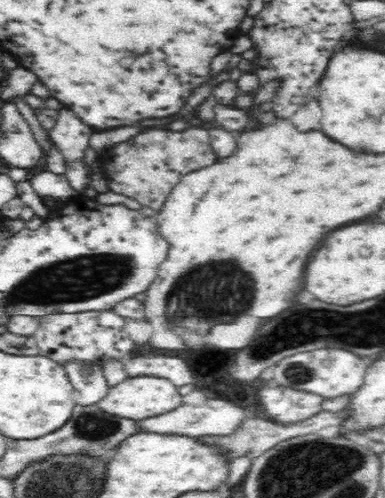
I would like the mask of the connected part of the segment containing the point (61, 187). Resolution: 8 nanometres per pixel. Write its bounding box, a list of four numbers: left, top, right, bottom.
[27,171,77,203]

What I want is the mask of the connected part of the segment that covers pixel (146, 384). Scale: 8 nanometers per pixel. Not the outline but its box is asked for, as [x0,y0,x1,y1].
[97,377,184,421]

